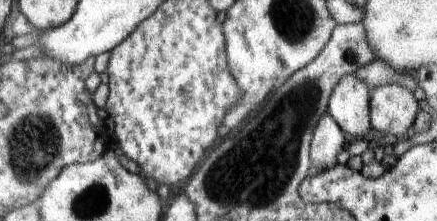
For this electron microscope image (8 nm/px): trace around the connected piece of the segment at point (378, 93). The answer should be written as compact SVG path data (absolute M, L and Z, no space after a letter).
M396 84L380 85L370 92L372 128L400 138L409 136L420 111L415 93Z

